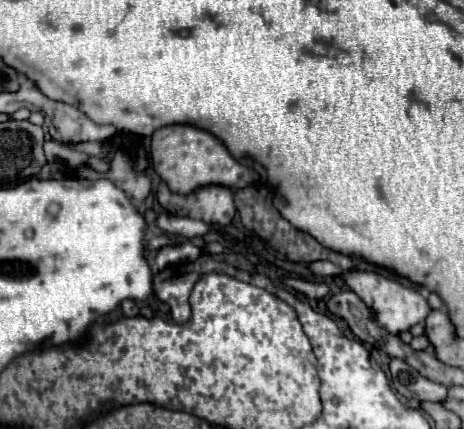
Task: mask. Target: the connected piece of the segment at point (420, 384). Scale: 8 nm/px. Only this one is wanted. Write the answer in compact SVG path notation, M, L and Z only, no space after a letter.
M394 358L390 362L390 372L392 372L394 388L406 398L418 398L420 402L424 402L424 400L444 402L444 398L448 394L446 386L420 376L416 370L412 370L412 366L408 366L400 358Z

